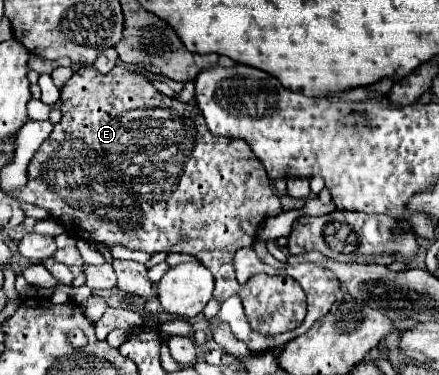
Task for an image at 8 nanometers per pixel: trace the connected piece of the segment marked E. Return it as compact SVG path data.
M115 65L107 75L95 71L95 67L81 67L73 73L73 77L65 83L65 87L61 89L61 121L55 125L55 129L51 131L51 135L41 143L41 147L37 149L37 153L33 155L29 169L27 169L27 185L19 191L19 197L27 203L33 203L37 207L47 209L63 227L67 233L71 233L77 239L85 239L85 241L97 241L103 245L123 245L127 249L139 249L145 253L157 253L157 251L177 251L177 253L189 253L193 257L197 257L215 277L215 293L213 297L217 297L219 301L227 299L227 295L237 293L241 287L235 279L235 269L233 269L233 257L235 251L241 247L251 247L259 227L265 223L267 217L275 217L283 211L279 197L271 191L271 183L267 179L265 167L259 163L257 159L257 173L255 173L255 155L253 151L247 147L247 143L243 143L241 139L223 139L223 137L215 137L211 135L211 131L205 125L205 119L199 111L197 105L191 103L181 103L177 97L173 97L171 101L167 97L163 97L161 93L141 93L141 87L149 87L149 81L133 71L123 71L121 65Z

